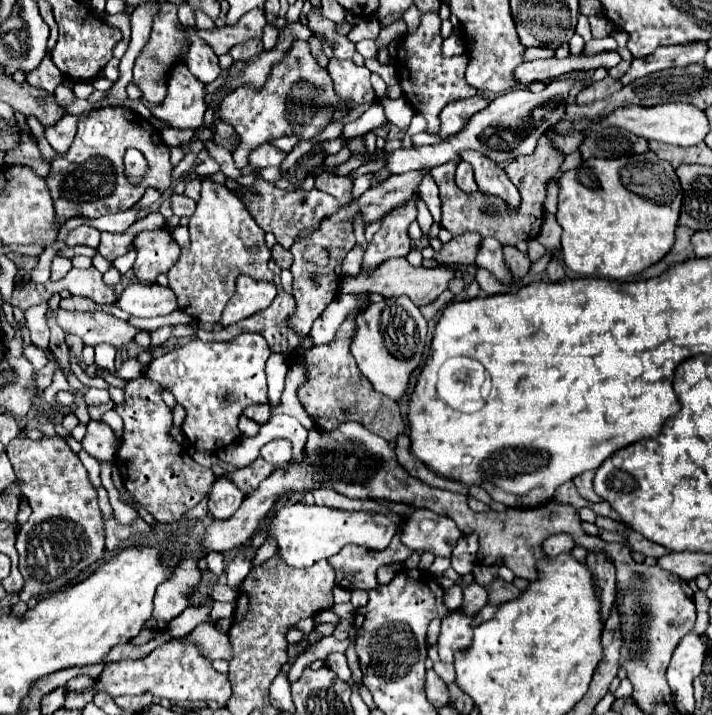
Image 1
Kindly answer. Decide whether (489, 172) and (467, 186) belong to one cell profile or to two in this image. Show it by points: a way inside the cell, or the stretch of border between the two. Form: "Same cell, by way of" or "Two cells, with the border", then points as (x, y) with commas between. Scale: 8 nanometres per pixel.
Two cells, with the border (459, 160), (463, 160), (467, 163), (470, 163), (470, 166), (473, 168), (474, 171), (474, 178), (477, 182), (478, 190)

